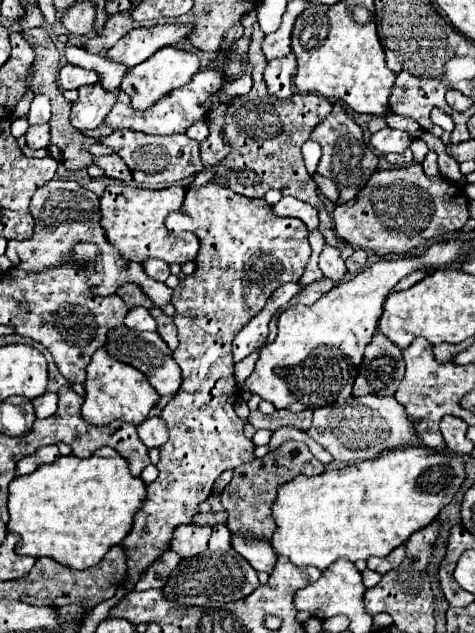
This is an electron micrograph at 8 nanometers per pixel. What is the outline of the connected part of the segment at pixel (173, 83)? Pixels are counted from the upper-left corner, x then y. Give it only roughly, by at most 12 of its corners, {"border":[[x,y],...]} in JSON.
{"border":[[165,47],[121,83],[145,111],[199,71],[197,55]]}

